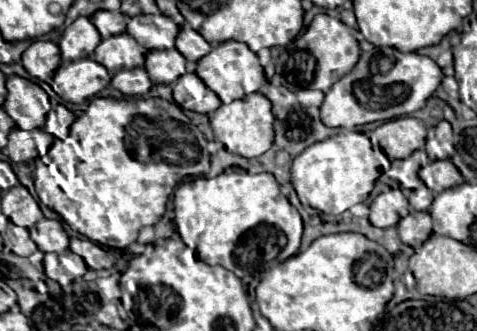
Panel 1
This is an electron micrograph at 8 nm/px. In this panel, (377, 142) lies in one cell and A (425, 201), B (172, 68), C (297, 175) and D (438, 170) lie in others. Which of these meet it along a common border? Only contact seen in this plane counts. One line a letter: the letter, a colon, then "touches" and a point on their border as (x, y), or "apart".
A: apart
B: apart
C: touches (379, 149)
D: apart

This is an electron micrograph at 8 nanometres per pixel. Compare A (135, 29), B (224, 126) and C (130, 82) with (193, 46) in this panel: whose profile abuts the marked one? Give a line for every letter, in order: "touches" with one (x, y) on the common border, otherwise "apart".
A: touches (176, 36)
B: apart
C: apart

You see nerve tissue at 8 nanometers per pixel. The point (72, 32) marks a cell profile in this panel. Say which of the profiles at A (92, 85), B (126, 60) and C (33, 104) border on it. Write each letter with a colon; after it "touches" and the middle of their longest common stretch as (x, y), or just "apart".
A: touches (76, 59)
B: touches (96, 47)
C: apart

